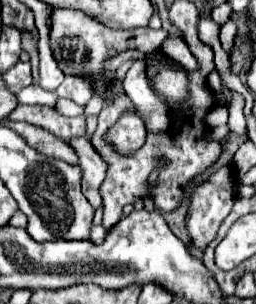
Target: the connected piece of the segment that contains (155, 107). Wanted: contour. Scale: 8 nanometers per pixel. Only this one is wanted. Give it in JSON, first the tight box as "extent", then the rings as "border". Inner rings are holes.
{"extent":[106,50,172,134],"border":[[[130,50],[130,52],[120,52],[118,56],[106,60],[106,70],[114,72],[122,62],[134,60],[132,68],[126,74],[126,94],[136,106],[138,116],[146,124],[148,134],[162,134],[170,132],[172,128],[172,114],[168,106],[150,90],[146,82],[146,68],[144,68],[144,52]]]}

